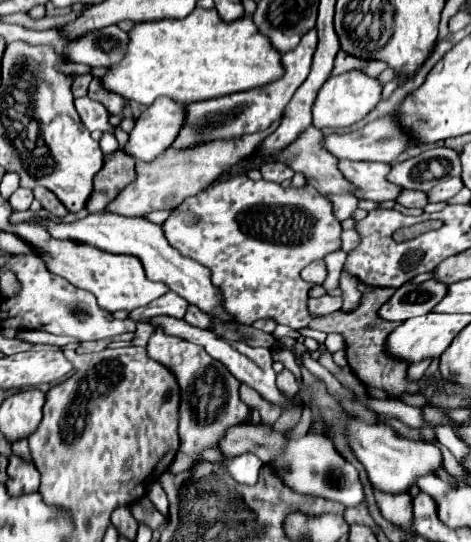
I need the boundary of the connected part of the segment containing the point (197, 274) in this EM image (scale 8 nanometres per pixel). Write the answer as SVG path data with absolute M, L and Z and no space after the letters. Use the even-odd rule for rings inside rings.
M96 213L96 215L88 215L84 219L78 219L74 223L54 223L54 221L44 221L44 219L32 219L32 221L44 223L56 239L82 241L82 243L94 245L98 249L104 249L108 253L138 257L148 279L164 281L168 285L168 289L172 289L174 293L184 297L190 305L200 307L200 311L210 313L214 319L218 319L222 323L236 321L236 319L232 319L232 315L228 315L222 309L224 299L218 295L218 287L210 281L208 267L200 265L198 261L194 261L190 257L180 255L180 251L166 241L160 225L154 225L154 223L150 223L142 217L122 217L122 215L116 215L116 213L102 213L102 215Z

